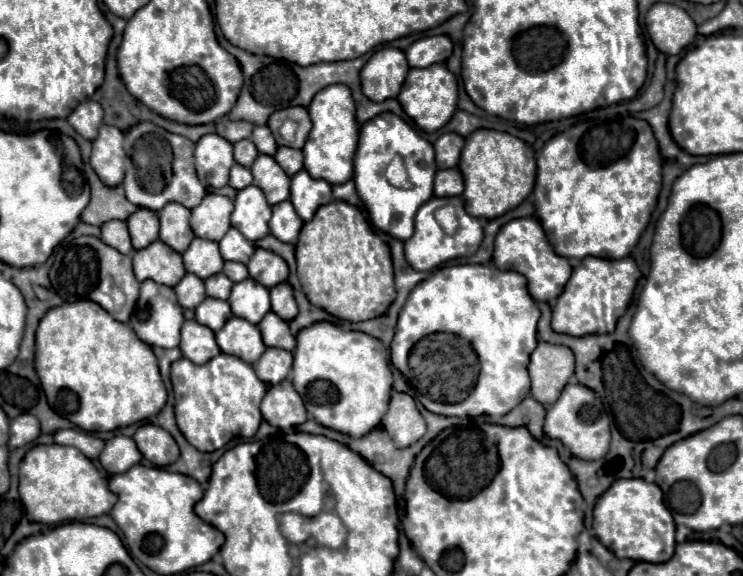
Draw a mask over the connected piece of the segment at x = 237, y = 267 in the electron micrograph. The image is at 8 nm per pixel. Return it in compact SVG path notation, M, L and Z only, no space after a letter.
M226 262L224 264L224 270L222 270L232 282L240 282L240 280L246 280L248 278L248 268L240 262Z

